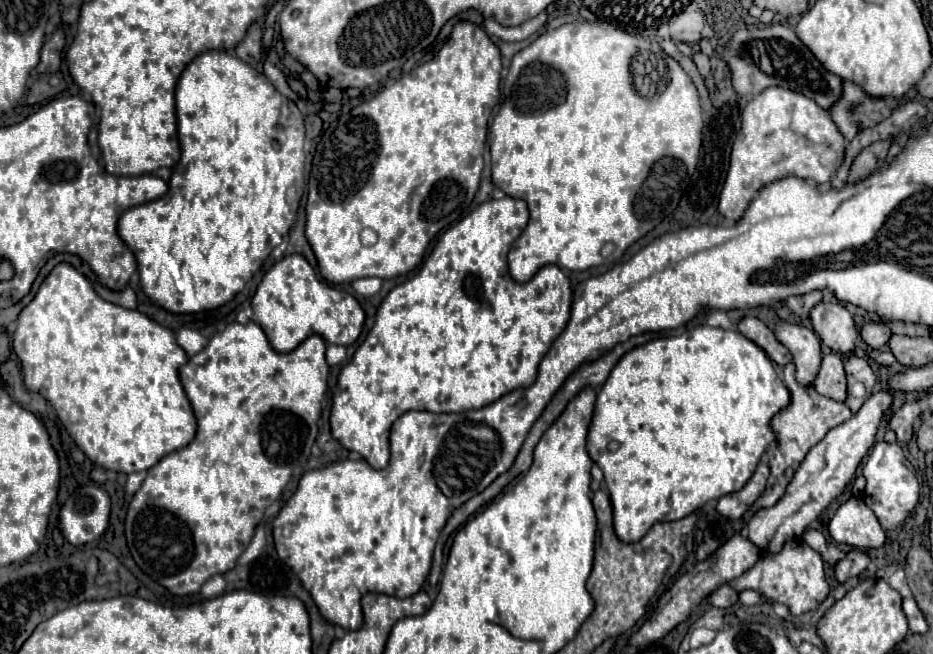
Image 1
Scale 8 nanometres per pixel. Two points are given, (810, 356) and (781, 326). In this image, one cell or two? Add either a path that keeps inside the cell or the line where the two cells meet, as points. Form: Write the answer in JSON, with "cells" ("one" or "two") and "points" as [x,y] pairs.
{"cells":"one","points":[[804,343],[795,332]]}

